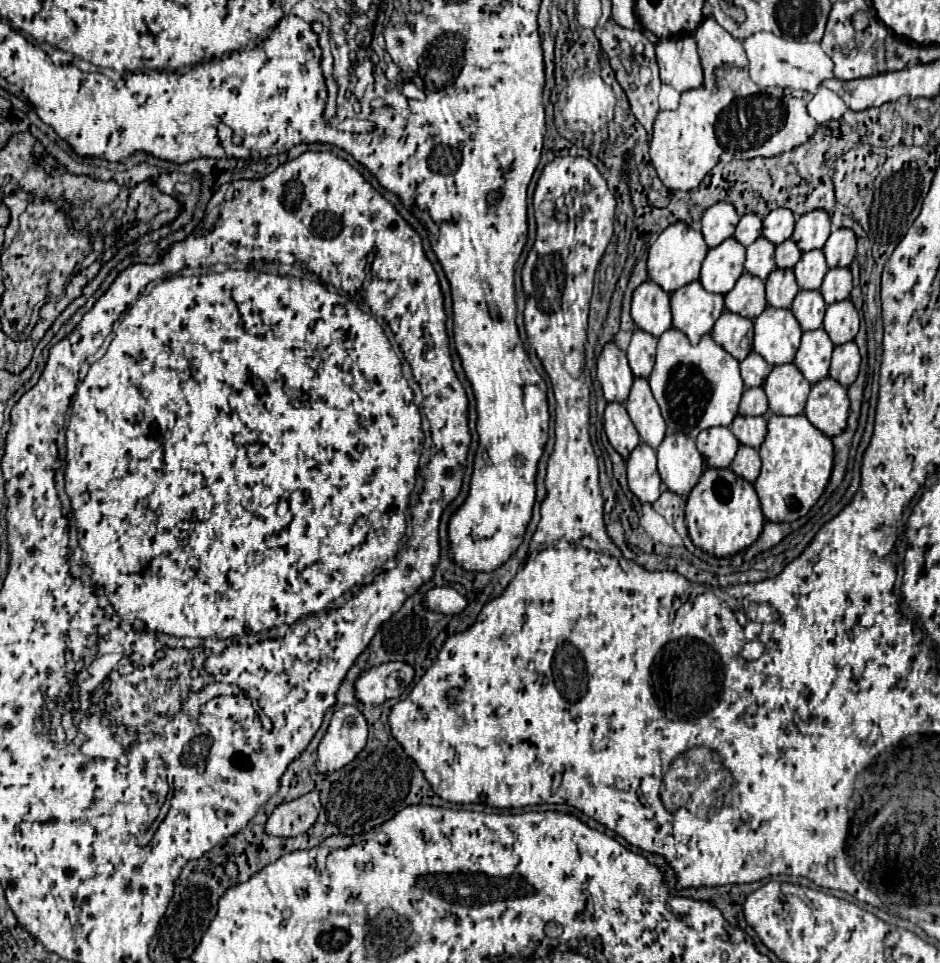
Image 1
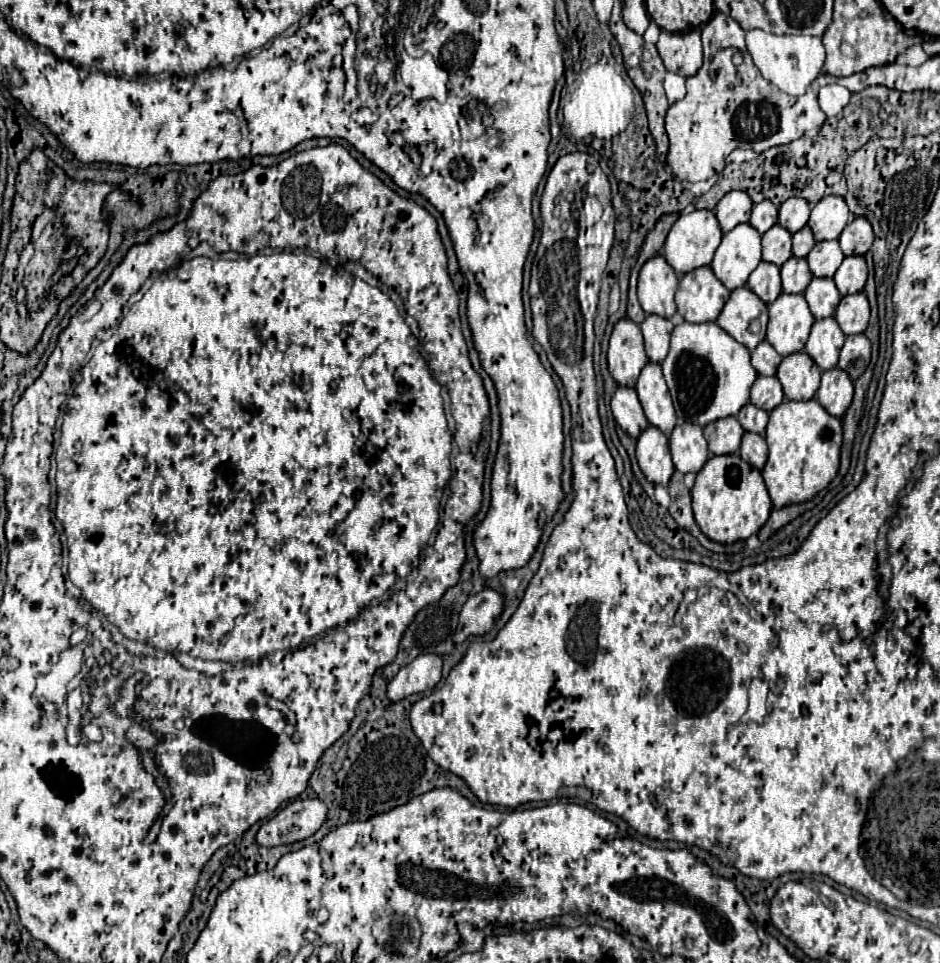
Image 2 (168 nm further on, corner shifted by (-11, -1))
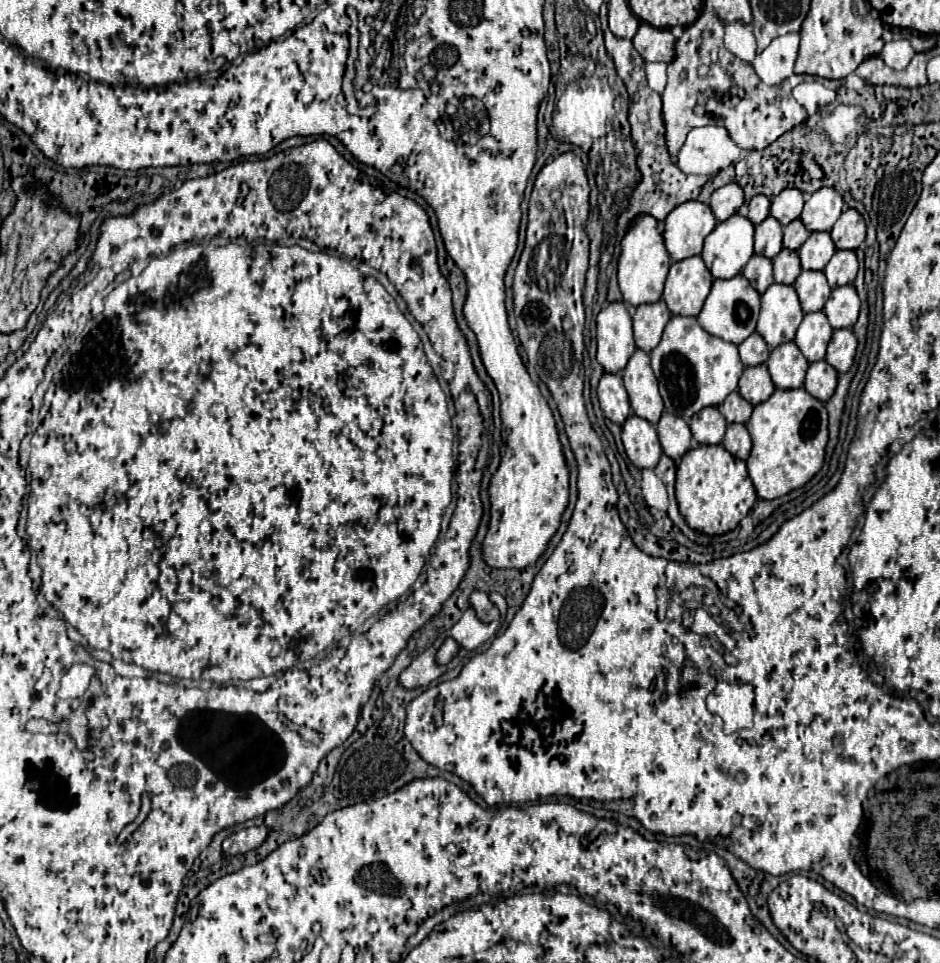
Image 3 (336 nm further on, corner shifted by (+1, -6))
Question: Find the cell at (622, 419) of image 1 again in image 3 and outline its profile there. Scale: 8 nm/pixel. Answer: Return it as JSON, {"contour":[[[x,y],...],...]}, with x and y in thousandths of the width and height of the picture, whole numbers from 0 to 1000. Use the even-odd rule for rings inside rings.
{"contour":[[[643,386],[636,399],[636,415],[643,432],[655,440],[662,440],[672,430],[668,407],[664,405],[660,388]]]}

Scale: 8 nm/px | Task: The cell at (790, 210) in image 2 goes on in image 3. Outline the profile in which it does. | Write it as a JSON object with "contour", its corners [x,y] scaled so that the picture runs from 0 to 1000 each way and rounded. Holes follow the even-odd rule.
{"contour":[[[838,195],[838,197],[832,197],[828,204],[821,206],[819,222],[832,235],[836,235],[838,231],[851,226],[853,214],[855,214],[855,201],[851,197],[847,197],[847,195]]]}

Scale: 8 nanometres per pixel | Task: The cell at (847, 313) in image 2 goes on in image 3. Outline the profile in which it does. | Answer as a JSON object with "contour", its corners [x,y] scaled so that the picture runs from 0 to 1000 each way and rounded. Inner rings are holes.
{"contour":[[[909,295],[887,299],[877,318],[877,326],[881,328],[885,341],[906,341],[913,332],[913,324],[915,309],[911,305]]]}

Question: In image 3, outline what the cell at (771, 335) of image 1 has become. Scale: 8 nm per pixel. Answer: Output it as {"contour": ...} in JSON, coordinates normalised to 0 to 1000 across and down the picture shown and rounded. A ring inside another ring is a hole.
{"contour":[[[821,295],[811,305],[811,320],[806,330],[804,345],[817,355],[819,361],[826,361],[834,355],[845,353],[847,341],[851,339],[855,324],[851,312],[847,309],[845,297]]]}

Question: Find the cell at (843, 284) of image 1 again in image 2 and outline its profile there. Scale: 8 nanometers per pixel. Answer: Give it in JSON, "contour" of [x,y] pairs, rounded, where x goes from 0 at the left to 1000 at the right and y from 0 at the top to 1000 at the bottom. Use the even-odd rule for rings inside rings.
{"contour":[[[900,267],[896,271],[896,275],[891,277],[889,286],[887,286],[887,294],[894,302],[894,306],[902,306],[902,304],[915,304],[919,300],[921,294],[921,271],[919,267]]]}

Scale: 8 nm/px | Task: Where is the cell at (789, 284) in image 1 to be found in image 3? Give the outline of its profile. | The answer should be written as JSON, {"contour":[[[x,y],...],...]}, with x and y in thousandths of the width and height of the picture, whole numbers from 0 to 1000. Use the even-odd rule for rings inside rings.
{"contour":[[[832,258],[832,262],[821,272],[823,272],[823,291],[828,295],[845,295],[845,291],[853,282],[849,262],[845,260]]]}

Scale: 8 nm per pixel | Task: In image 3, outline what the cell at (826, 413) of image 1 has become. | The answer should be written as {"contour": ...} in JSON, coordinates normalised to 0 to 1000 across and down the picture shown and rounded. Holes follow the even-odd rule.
{"contour":[[[870,374],[864,376],[860,382],[855,403],[872,417],[879,417],[889,405],[889,397],[891,397],[891,386],[885,380],[881,380],[881,376]]]}

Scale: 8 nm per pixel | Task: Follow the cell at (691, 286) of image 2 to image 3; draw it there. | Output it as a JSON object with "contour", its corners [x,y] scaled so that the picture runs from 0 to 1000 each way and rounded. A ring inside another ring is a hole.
{"contour":[[[745,266],[715,272],[709,297],[706,314],[711,322],[721,328],[743,328],[757,297],[757,285]]]}

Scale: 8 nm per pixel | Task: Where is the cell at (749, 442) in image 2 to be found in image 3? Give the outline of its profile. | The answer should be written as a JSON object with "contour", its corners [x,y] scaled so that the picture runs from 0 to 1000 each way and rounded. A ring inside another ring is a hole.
{"contour":[[[774,440],[772,444],[772,451],[770,451],[770,459],[768,463],[783,476],[787,478],[794,478],[796,476],[796,469],[800,465],[800,457],[798,457],[798,451],[794,447],[791,440]]]}

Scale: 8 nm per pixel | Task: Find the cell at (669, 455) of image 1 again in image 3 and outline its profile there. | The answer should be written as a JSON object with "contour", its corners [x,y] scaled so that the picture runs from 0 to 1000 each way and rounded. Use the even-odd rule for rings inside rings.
{"contour":[[[706,428],[698,440],[698,447],[706,471],[711,471],[717,480],[721,480],[728,474],[728,469],[736,465],[734,442],[728,434],[719,434],[719,430]]]}

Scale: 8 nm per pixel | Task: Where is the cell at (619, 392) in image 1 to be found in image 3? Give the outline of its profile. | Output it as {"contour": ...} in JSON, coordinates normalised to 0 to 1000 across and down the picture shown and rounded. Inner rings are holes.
{"contour":[[[649,314],[634,330],[636,376],[645,386],[660,386],[677,363],[672,330],[664,314]]]}

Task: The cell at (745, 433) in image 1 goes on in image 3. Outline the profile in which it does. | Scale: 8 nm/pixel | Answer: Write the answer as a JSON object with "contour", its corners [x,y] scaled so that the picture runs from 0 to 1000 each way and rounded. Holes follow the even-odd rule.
{"contour":[[[785,407],[774,409],[774,413],[764,424],[774,438],[789,438],[791,440],[791,438],[796,438],[796,434],[800,430],[800,420],[794,417],[791,413],[787,413]]]}

